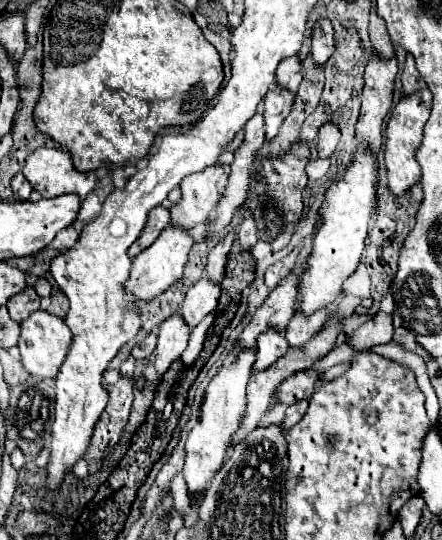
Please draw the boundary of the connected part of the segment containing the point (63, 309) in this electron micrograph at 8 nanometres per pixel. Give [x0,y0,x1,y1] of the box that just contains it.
[48,290,68,320]

